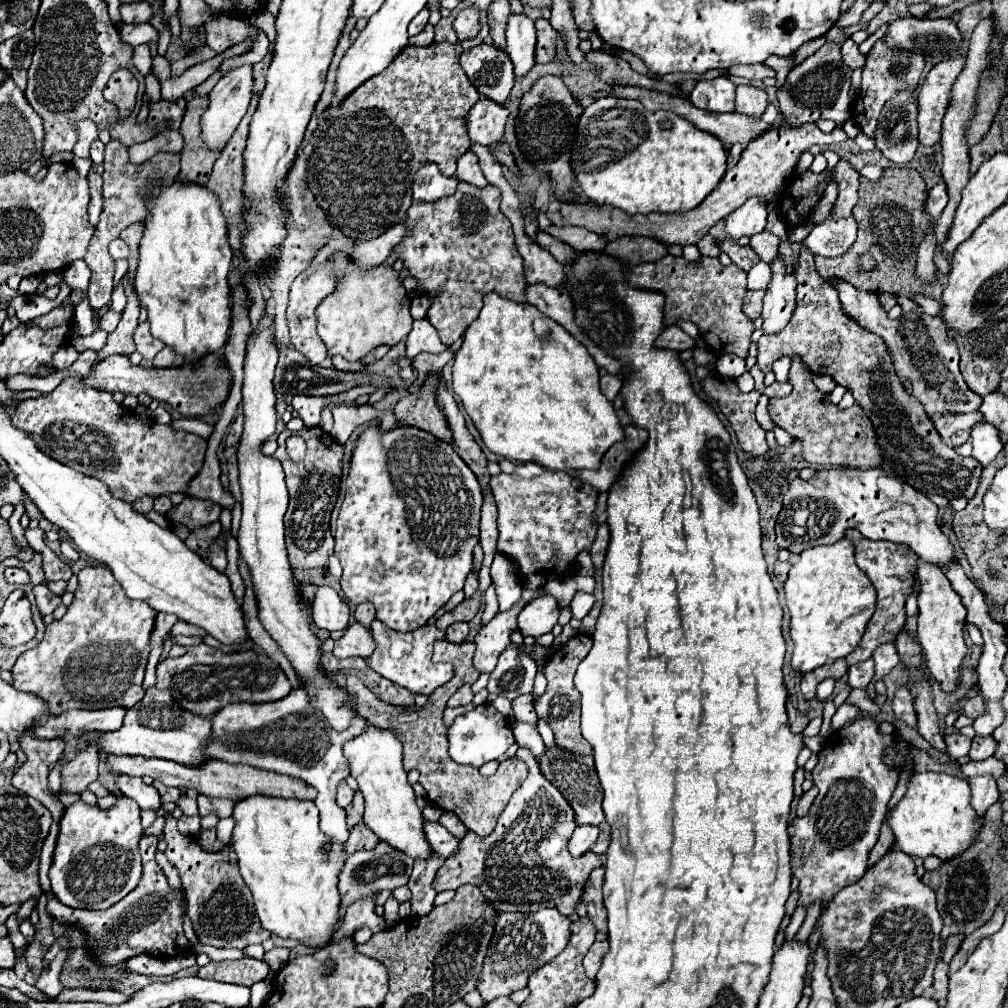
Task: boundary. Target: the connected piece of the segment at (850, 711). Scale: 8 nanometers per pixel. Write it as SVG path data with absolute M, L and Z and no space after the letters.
M843 704L843 706L839 706L837 712L835 712L835 716L833 716L833 720L831 720L833 730L839 730L839 728L843 728L845 724L851 724L851 722L857 720L859 716L861 716L861 710L859 710L857 706L853 706L853 704Z

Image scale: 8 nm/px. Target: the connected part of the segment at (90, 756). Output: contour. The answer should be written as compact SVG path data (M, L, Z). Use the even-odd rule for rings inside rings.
M81 748L77 756L61 768L61 792L81 794L93 780L97 780L99 748Z

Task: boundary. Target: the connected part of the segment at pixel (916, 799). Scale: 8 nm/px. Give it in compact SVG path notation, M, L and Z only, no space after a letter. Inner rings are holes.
M937 772L913 774L905 796L893 806L887 818L887 824L895 836L895 846L909 856L921 858L933 854L943 860L951 860L959 856L959 852L963 852L977 838L983 822L971 808L969 798L969 784L963 778Z

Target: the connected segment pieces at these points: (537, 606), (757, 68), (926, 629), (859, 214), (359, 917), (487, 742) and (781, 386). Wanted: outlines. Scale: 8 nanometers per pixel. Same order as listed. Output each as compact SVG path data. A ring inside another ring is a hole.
M545 594L531 600L517 616L517 628L523 636L541 636L551 632L559 616L559 604L553 596Z
M739 64L729 68L727 76L741 76L747 80L765 80L765 78L773 78L776 76L775 70L769 68L767 64Z
M919 564L917 568L917 580L919 580L919 644L923 648L927 666L931 674L941 682L943 690L953 690L959 678L959 666L963 656L967 654L967 646L963 642L963 626L965 626L965 616L967 610L961 602L961 596L953 590L951 582L947 580L943 568L937 564Z
M887 168L887 174L873 182L865 176L861 176L861 186L859 186L859 204L855 206L855 220L857 220L857 226L859 226L859 232L857 232L857 240L855 244L843 254L843 256L837 256L837 258L821 258L821 256L815 256L815 266L817 266L817 272L827 280L829 276L837 276L845 282L851 282L855 288L859 290L867 290L867 292L873 292L873 294L883 294L883 292L891 292L895 296L903 294L903 296L909 296L911 298L911 292L923 292L925 296L941 302L941 292L943 292L943 284L941 288L933 288L933 286L923 286L921 282L917 282L915 278L915 258L917 258L917 246L925 234L925 228L929 224L927 216L921 212L921 206L923 206L923 200L927 198L927 188L925 188L925 182L921 178L921 174L913 168ZM861 254L871 254L873 260L875 260L875 268L865 272L859 268L859 256Z
M369 896L369 898L357 900L355 904L351 904L347 908L341 928L335 930L335 934L333 934L335 942L341 942L343 938L353 938L353 934L365 926L371 928L373 932L381 932L383 928L387 928L385 918L375 914L375 902L373 900L375 900L375 896Z
M491 704L475 706L471 712L455 718L453 726L449 728L449 754L459 764L483 766L485 762L503 756L513 742L515 742L515 736L507 720Z
M790 381L787 382L777 382L777 384L773 384L773 386L765 387L763 390L763 394L767 394L767 396L788 396L792 392L793 386Z

